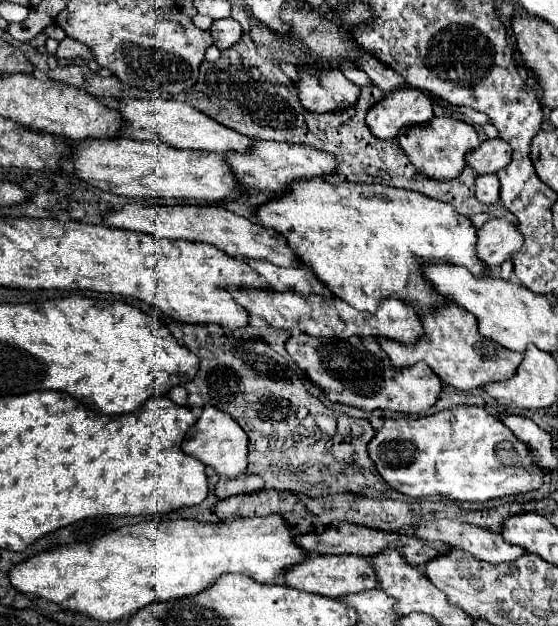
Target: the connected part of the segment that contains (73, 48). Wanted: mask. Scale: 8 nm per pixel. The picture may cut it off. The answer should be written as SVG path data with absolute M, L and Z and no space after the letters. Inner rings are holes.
M65 37L61 43L59 43L59 49L55 53L57 57L85 57L87 55L87 47L85 45L79 45L75 39L71 37Z

